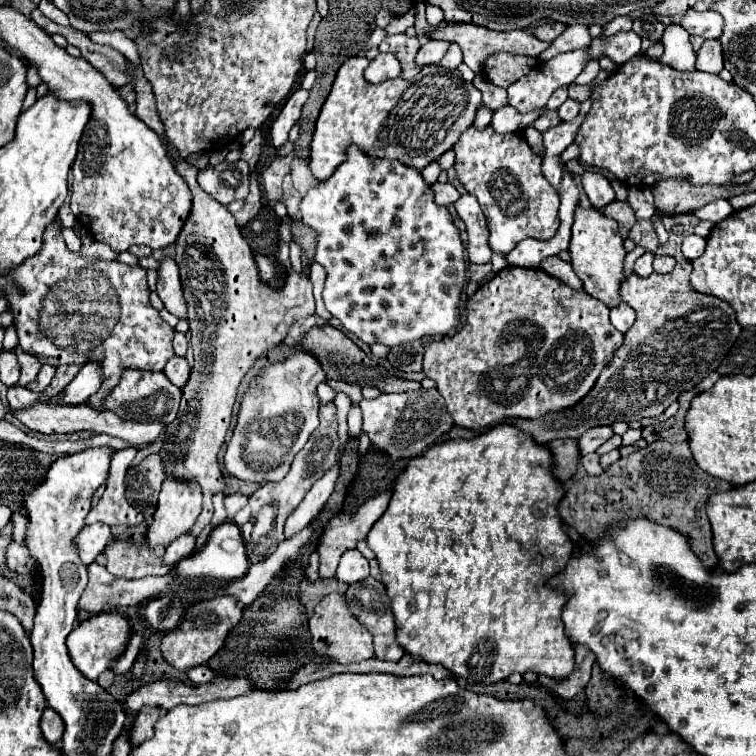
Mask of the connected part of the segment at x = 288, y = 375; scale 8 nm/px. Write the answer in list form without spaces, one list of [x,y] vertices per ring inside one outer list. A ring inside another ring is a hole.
[[[293,353],[285,361],[267,365],[259,375],[255,375],[241,399],[237,425],[223,455],[229,475],[249,483],[275,483],[283,479],[291,467],[293,455],[297,455],[297,451],[307,443],[311,431],[319,425],[317,411],[321,403],[317,397],[317,385],[325,379],[327,377],[319,363],[315,363],[315,357],[303,353]],[[253,437],[259,439],[259,445],[251,443]]]

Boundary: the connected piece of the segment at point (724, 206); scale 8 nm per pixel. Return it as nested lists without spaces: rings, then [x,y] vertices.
[[[715,199],[715,201],[707,203],[707,205],[701,207],[701,209],[695,209],[693,215],[695,215],[697,219],[701,219],[701,221],[719,223],[719,221],[723,221],[731,211],[733,211],[733,207],[731,207],[727,201],[723,201],[723,199]]]

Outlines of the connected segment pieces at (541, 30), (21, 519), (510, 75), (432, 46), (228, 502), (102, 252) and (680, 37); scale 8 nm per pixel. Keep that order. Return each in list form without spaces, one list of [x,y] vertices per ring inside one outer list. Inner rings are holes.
[[[547,23],[547,25],[539,25],[539,27],[533,31],[533,35],[535,35],[537,39],[541,39],[541,41],[551,43],[553,39],[557,39],[557,37],[563,33],[563,29],[565,29],[563,23]]]
[[[15,512],[12,514],[11,519],[13,524],[13,541],[23,545],[23,531],[27,531],[27,517],[21,512]]]
[[[493,53],[483,65],[483,75],[489,83],[497,87],[509,87],[519,77],[527,75],[537,65],[537,59],[513,53]]]
[[[427,41],[421,49],[419,49],[419,65],[431,65],[431,63],[439,63],[445,55],[445,51],[449,49],[447,41]]]
[[[227,491],[225,493],[225,507],[227,507],[229,519],[233,519],[233,515],[245,505],[247,505],[247,497],[243,493],[237,493],[237,491]]]
[[[87,237],[87,239],[83,241],[81,253],[83,253],[87,259],[101,257],[101,259],[109,259],[109,261],[117,259],[117,255],[119,255],[119,253],[113,251],[113,247],[107,247],[107,245],[103,245],[103,243],[97,243],[97,241],[91,239],[91,237]]]
[[[667,25],[663,35],[665,53],[661,55],[663,63],[677,71],[693,71],[695,69],[695,51],[689,43],[689,35],[677,25]]]

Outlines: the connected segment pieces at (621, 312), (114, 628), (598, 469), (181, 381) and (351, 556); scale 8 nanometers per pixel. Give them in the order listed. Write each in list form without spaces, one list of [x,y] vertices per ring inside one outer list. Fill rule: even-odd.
[[[621,303],[619,307],[611,309],[611,325],[621,331],[627,333],[627,329],[635,323],[635,311],[631,307],[627,307],[627,303]]]
[[[105,609],[99,611],[95,615],[91,615],[89,619],[81,621],[71,635],[67,637],[67,649],[71,655],[71,661],[75,663],[75,667],[79,667],[79,671],[83,671],[83,675],[87,675],[87,679],[97,681],[97,677],[111,669],[113,663],[125,653],[127,645],[129,645],[129,637],[131,637],[131,625],[127,619],[127,613],[123,613],[121,609]]]
[[[591,453],[591,455],[581,457],[581,463],[583,463],[583,467],[585,467],[585,471],[589,475],[601,475],[603,473],[603,467],[599,465],[599,455],[597,453]]]
[[[173,357],[173,359],[167,363],[167,367],[165,367],[163,373],[167,375],[167,379],[169,379],[175,387],[183,389],[185,383],[187,383],[187,379],[189,379],[189,375],[191,375],[191,367],[189,367],[189,363],[187,363],[185,357]]]
[[[357,549],[345,551],[339,561],[335,577],[343,583],[349,583],[349,585],[359,583],[369,577],[369,561]]]

